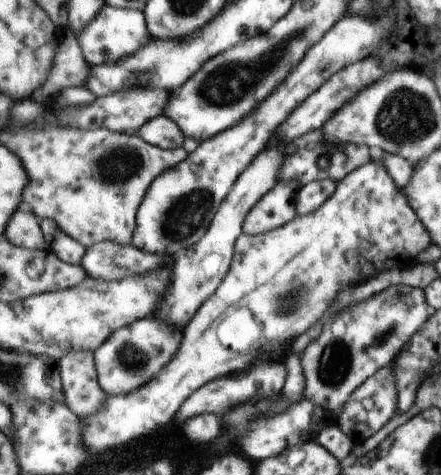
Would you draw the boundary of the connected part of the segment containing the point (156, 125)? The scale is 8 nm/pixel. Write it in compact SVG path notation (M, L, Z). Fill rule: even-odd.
M164 115L148 120L136 134L152 146L170 150L182 147L185 137L179 125Z

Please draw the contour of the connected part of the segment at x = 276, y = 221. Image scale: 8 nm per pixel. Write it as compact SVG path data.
M296 182L276 184L246 214L246 218L242 222L242 233L256 236L294 220L298 215L296 196L301 188L302 186Z

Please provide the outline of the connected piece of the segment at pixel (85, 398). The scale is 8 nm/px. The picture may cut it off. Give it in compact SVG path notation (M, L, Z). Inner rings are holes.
M72 350L59 360L64 376L64 403L80 418L94 416L106 404L106 392L100 388L94 351Z

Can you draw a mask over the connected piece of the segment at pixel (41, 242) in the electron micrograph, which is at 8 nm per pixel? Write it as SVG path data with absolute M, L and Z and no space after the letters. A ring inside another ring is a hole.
M20 208L16 212L16 220L8 224L8 236L6 239L16 246L40 250L46 247L46 235L42 223L35 213L28 210L25 212Z

